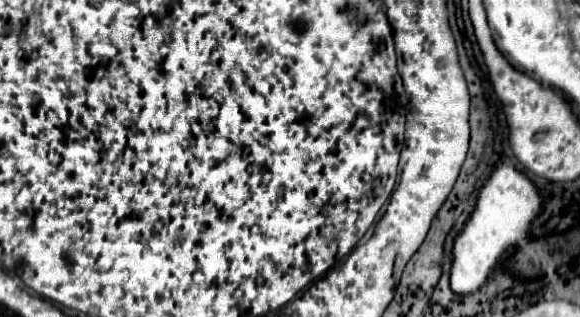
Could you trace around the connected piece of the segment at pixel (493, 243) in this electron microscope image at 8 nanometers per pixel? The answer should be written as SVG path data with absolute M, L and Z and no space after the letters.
M500 164L480 190L476 208L454 242L454 264L450 274L452 290L460 296L470 296L478 292L492 276L502 254L516 246L518 240L530 232L530 226L540 212L542 196L534 182L520 170Z

